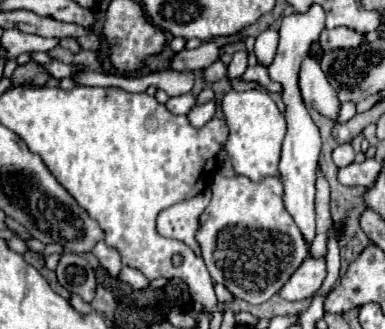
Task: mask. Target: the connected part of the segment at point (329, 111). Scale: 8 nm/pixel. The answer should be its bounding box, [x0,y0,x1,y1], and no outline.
[298,56,340,120]

